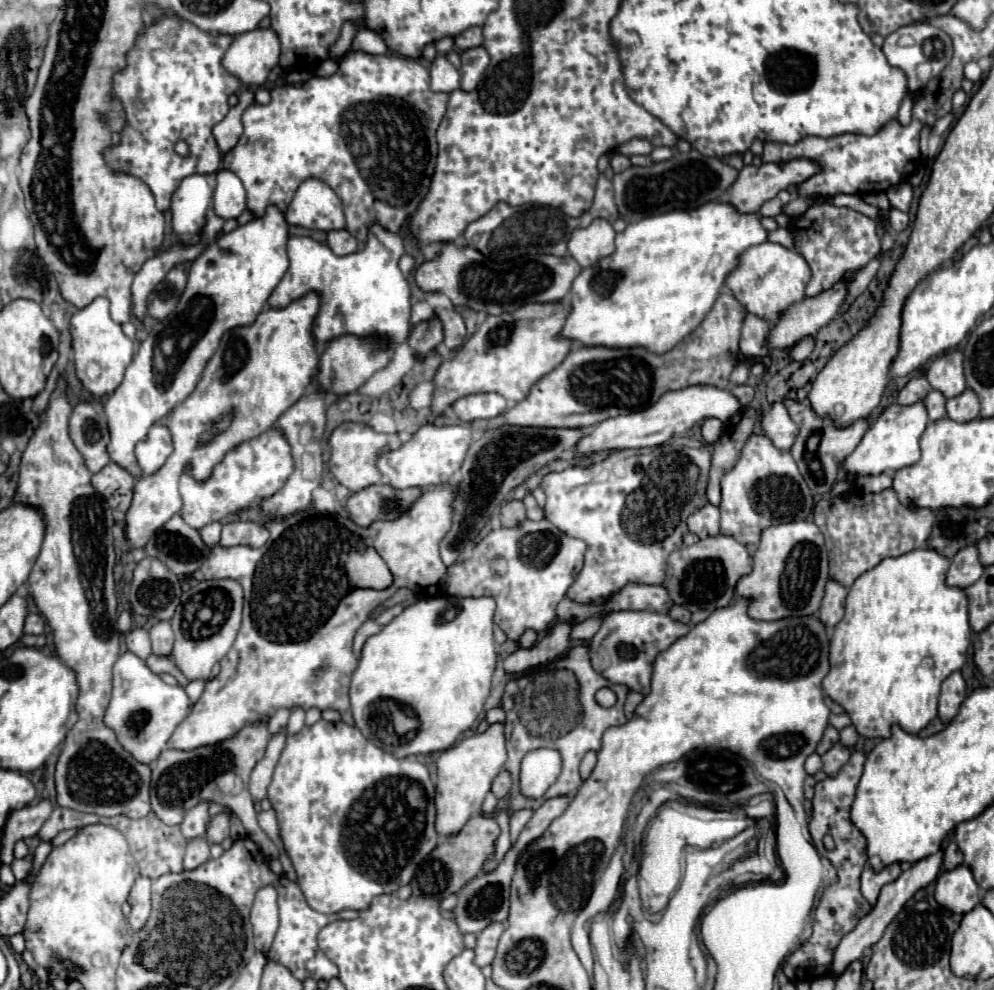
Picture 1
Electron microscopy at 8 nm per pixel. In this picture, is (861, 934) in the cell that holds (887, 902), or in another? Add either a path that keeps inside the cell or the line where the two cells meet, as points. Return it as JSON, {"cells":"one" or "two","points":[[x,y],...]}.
{"cells":"one","points":[[873,917]]}

